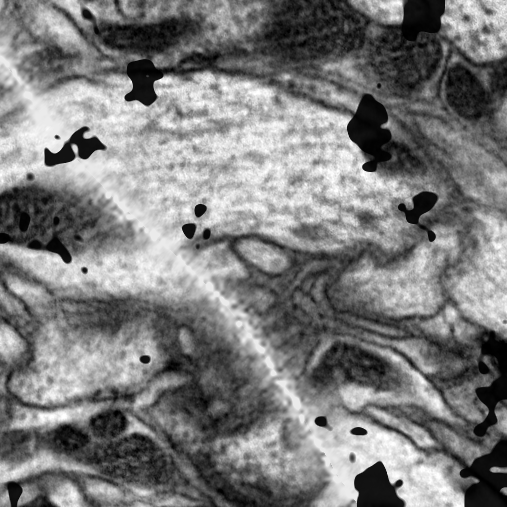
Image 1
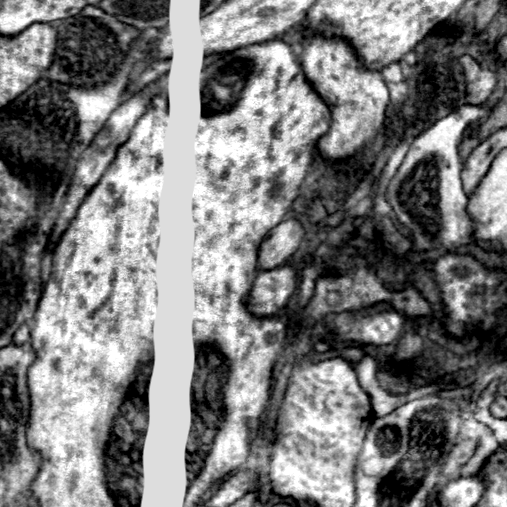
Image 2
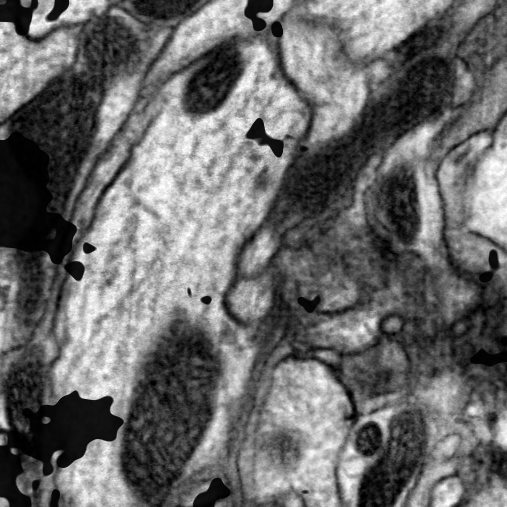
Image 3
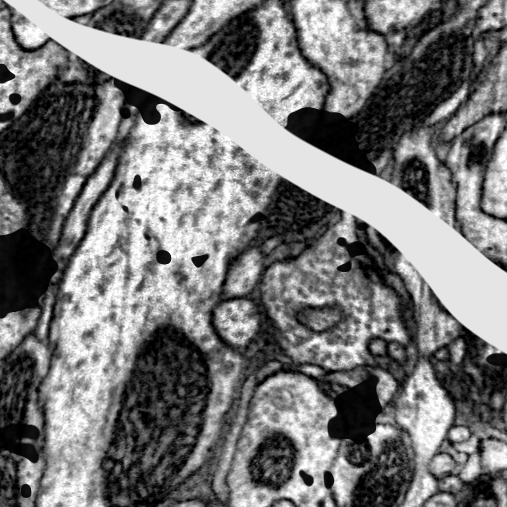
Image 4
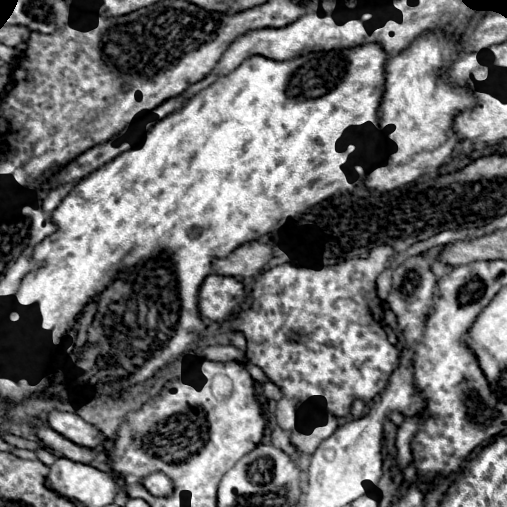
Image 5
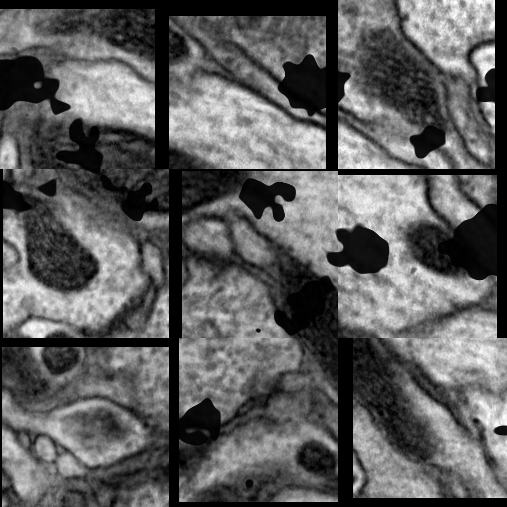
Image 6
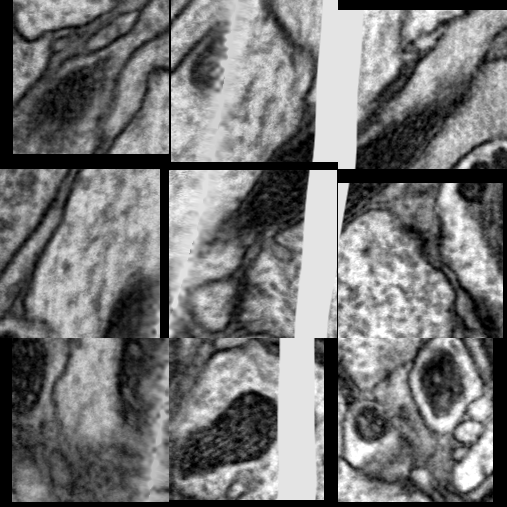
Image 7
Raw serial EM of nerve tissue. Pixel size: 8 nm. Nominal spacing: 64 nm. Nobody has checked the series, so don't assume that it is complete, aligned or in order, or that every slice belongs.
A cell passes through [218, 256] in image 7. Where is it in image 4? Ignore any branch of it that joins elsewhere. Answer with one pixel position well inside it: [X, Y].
[243, 276]

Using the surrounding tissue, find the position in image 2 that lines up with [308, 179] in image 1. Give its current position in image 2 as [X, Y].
[220, 178]

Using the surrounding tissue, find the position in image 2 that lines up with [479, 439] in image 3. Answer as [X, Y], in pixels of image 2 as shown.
[500, 439]

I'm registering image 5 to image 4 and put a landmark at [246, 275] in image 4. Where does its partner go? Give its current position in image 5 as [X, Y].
[254, 260]

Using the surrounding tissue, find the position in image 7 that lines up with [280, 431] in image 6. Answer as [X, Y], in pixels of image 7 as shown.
[451, 224]

